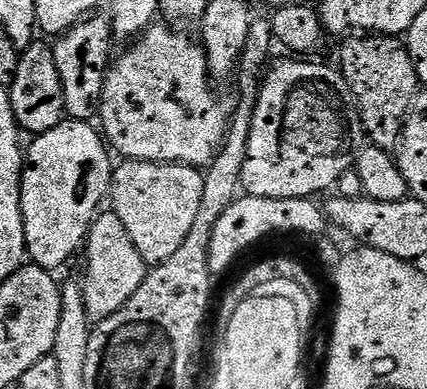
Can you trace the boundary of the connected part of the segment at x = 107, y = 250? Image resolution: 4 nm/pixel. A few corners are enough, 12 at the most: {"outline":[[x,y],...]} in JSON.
{"outline":[[114,210],[96,215],[81,283],[87,316],[108,320],[149,271]]}

